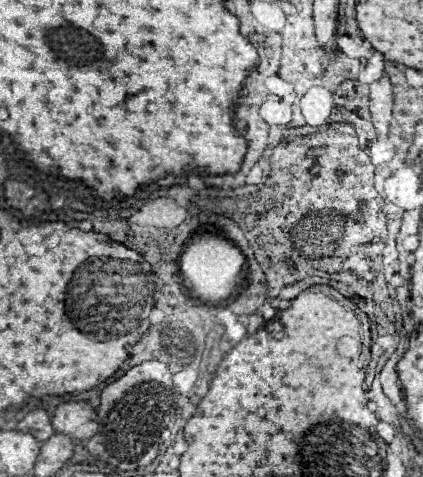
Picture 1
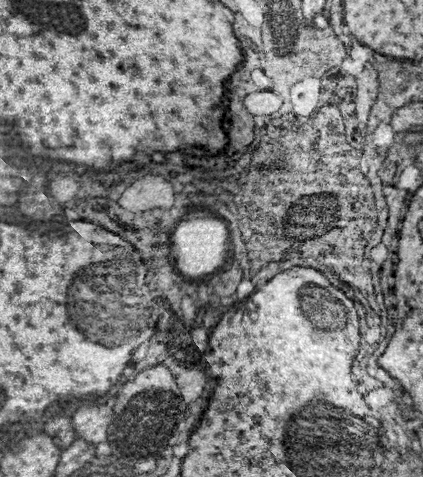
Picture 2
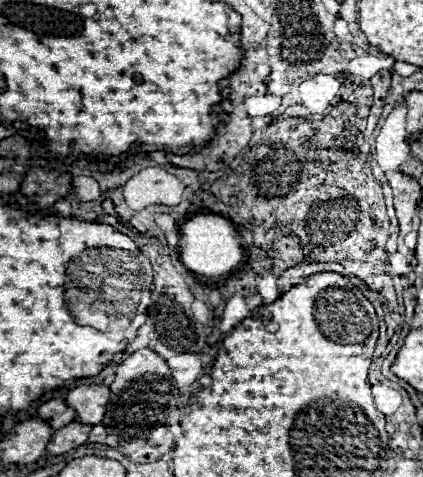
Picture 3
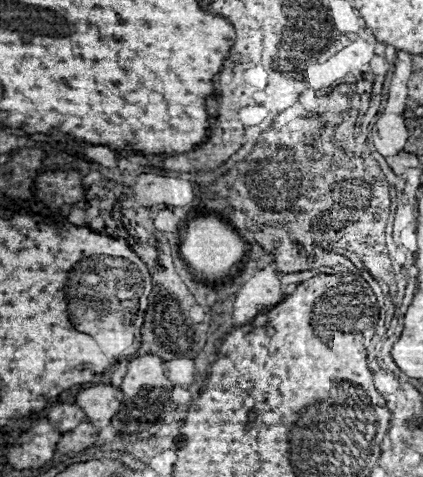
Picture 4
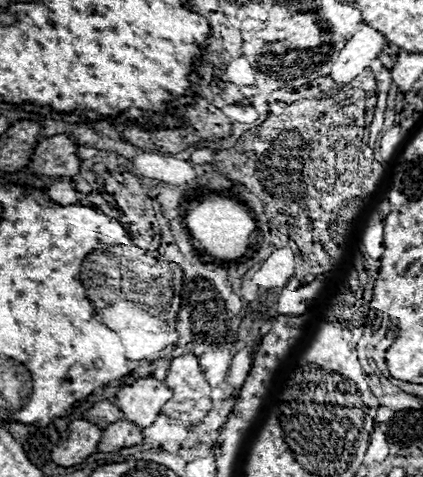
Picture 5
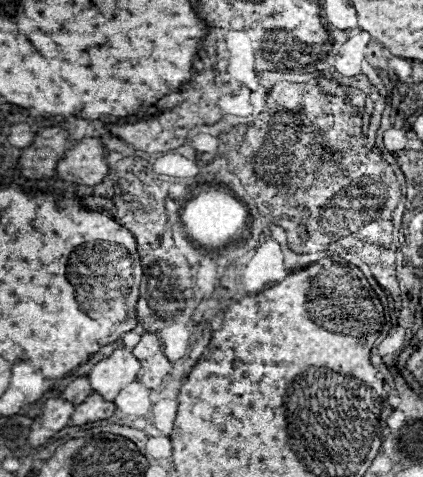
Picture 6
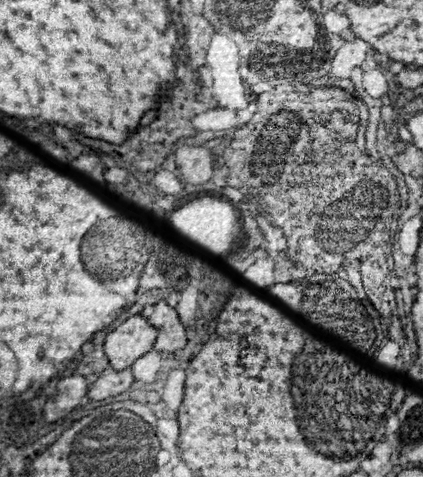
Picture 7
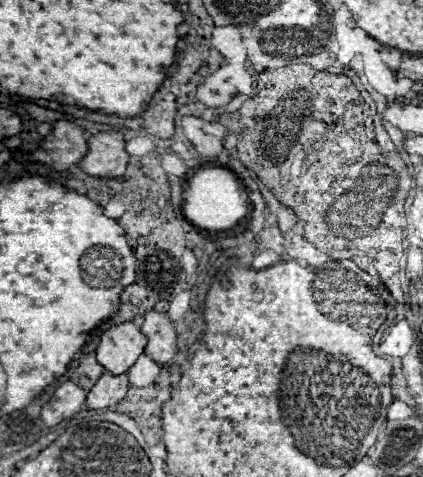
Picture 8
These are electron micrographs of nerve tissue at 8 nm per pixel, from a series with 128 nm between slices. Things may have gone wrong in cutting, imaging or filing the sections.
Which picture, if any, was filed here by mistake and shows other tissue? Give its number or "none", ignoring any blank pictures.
none

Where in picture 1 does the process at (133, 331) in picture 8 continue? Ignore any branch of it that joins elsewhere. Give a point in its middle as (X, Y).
(79, 420)

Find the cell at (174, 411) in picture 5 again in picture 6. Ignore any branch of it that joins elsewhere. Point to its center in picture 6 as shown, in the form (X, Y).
(154, 366)

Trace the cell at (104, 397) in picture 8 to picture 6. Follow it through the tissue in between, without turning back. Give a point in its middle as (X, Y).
(95, 409)

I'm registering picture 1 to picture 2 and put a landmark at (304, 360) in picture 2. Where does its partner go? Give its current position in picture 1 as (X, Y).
(321, 370)

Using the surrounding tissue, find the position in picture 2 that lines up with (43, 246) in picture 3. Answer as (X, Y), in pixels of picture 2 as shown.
(44, 256)

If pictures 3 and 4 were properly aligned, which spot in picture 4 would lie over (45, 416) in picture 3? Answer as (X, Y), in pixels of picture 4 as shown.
(46, 427)

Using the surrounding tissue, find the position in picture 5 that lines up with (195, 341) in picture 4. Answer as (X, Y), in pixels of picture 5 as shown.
(237, 340)

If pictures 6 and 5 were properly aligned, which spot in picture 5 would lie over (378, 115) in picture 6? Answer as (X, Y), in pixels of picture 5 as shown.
(382, 114)

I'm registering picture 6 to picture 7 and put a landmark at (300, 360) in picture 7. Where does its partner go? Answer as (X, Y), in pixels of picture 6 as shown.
(291, 377)

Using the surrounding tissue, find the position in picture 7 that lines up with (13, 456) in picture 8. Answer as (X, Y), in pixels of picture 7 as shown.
(18, 446)

